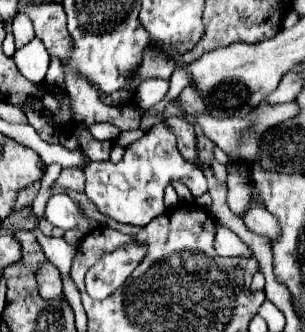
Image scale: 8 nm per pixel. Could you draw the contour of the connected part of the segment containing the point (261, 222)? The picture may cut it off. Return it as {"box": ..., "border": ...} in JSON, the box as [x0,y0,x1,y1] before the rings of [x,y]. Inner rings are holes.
{"box":[243,202,281,242],"border":[[[251,202],[251,208],[243,216],[243,220],[245,220],[245,226],[251,232],[265,236],[269,242],[273,242],[273,240],[277,240],[281,236],[281,228],[279,228],[277,218],[273,218],[269,212],[265,212],[265,208],[257,206],[255,202]]]}

